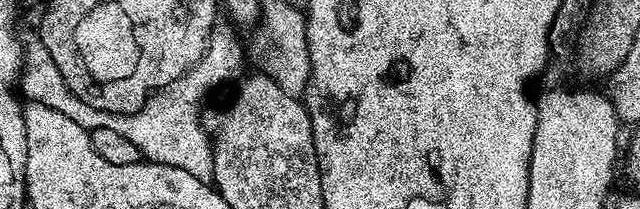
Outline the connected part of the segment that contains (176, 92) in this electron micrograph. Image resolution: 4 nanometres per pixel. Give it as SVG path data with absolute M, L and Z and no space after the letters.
M215 27L209 36L209 42L205 44L203 55L197 64L192 65L182 77L175 79L175 83L165 85L160 91L153 94L145 105L139 111L134 113L108 113L107 111L99 111L95 107L91 107L87 103L83 103L83 99L79 99L79 95L75 95L67 87L67 83L63 79L63 71L59 71L59 67L55 67L55 59L51 59L51 51L47 51L47 47L43 47L40 32L33 33L22 32L21 38L21 79L19 89L28 100L35 103L43 103L43 107L51 107L51 111L59 111L62 115L67 115L67 119L71 119L74 123L79 123L79 127L87 130L95 130L99 127L111 127L119 135L124 135L131 143L135 143L135 147L139 147L142 158L147 161L154 161L160 165L170 165L171 167L179 167L189 174L195 175L195 179L200 181L212 182L213 180L213 142L210 134L207 132L205 122L203 120L203 112L201 113L201 104L205 101L205 96L212 89L220 87L224 81L229 81L232 77L240 78L242 76L241 68L247 63L247 55L240 47L237 41L222 27Z

